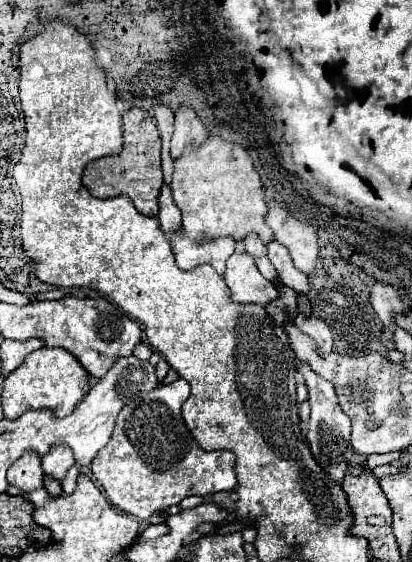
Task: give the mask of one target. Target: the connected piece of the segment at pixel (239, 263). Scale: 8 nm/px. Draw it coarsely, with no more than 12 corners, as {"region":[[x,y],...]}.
{"region":[[233,253],[223,275],[231,301],[277,299],[247,253]]}

